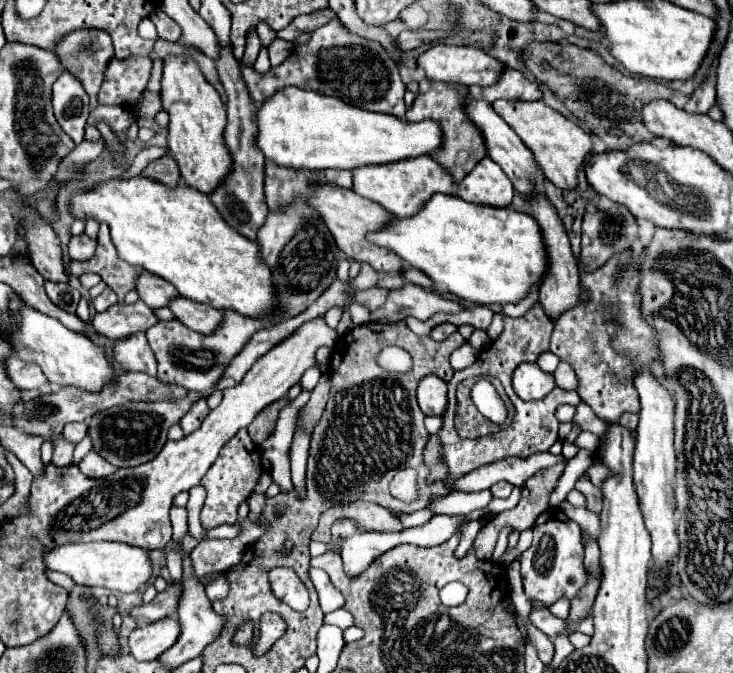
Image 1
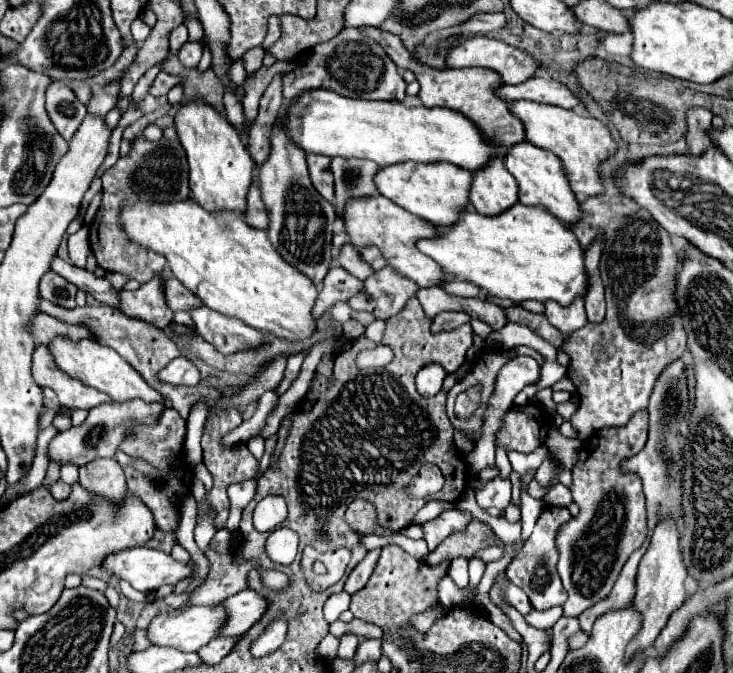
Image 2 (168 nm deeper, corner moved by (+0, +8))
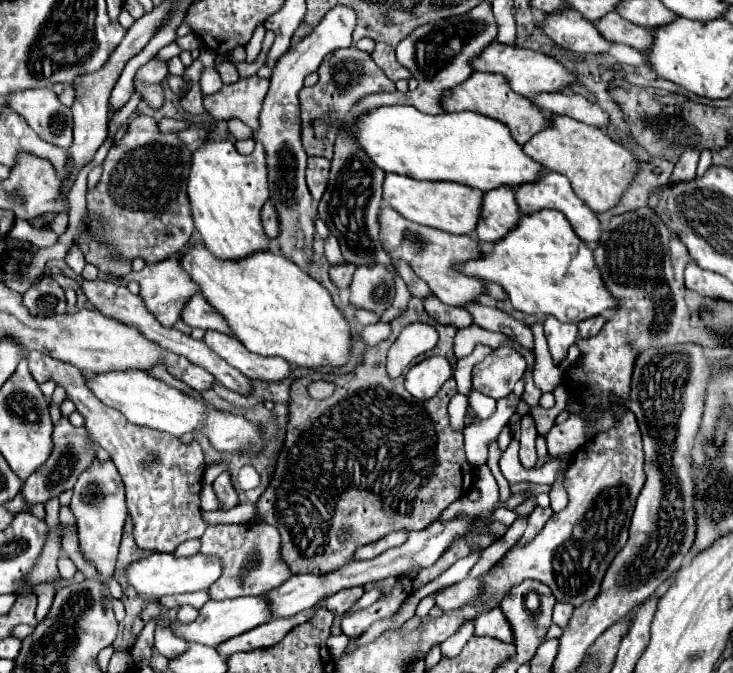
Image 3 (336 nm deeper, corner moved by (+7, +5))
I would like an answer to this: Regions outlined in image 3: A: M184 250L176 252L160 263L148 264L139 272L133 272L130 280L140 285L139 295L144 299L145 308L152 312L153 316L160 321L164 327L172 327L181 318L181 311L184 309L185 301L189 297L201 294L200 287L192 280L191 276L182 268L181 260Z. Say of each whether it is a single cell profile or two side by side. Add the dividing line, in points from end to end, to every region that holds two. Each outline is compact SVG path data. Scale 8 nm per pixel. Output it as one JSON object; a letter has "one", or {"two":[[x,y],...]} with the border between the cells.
{"A":"one"}

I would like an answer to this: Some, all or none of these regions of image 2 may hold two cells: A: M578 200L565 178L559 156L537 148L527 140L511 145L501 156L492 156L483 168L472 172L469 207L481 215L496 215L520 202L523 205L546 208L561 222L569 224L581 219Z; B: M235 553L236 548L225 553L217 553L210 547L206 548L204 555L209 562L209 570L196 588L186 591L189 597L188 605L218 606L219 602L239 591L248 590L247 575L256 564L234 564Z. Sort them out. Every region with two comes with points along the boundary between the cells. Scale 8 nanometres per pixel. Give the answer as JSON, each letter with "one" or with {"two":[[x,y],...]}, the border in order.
{"A":{"two":[[501,156],[504,167],[516,181],[518,201]]},"B":"one"}

